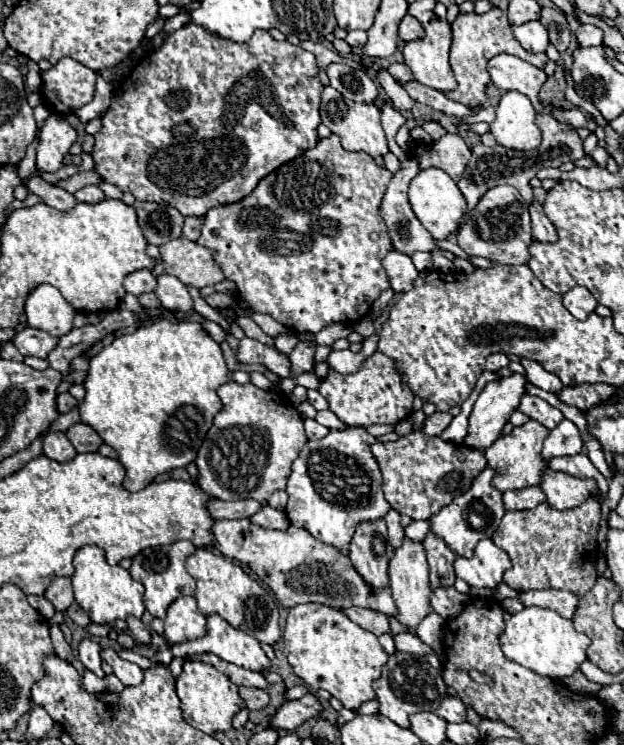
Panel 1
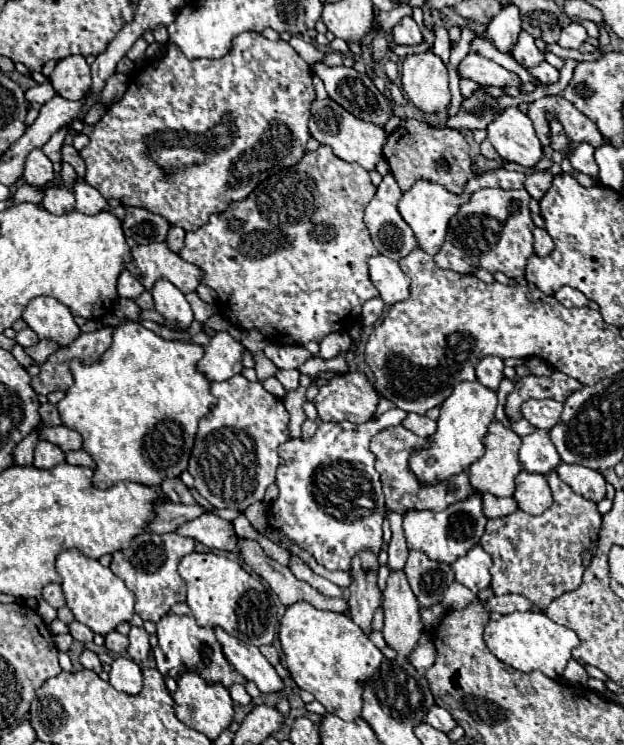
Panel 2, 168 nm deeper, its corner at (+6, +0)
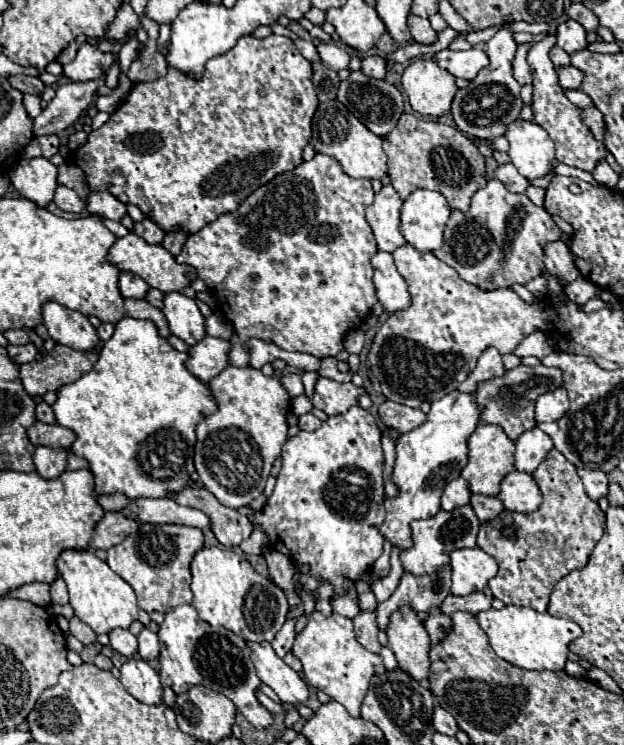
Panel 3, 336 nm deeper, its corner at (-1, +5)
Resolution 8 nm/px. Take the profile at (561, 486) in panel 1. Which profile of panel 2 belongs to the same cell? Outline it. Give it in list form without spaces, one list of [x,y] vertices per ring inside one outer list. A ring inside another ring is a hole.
[[[521,471],[515,483],[517,483],[517,489],[513,497],[517,499],[519,509],[523,509],[525,513],[541,515],[553,505],[553,493],[545,475]]]

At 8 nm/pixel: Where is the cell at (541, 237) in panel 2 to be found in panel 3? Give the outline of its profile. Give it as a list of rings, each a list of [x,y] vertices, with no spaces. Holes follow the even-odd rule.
[[[552,242],[548,248],[546,248],[546,258],[544,258],[544,264],[546,264],[546,272],[548,276],[554,276],[558,278],[558,282],[562,286],[568,286],[570,282],[574,282],[576,278],[580,278],[582,274],[578,272],[576,264],[574,264],[574,256],[572,252],[568,250],[568,246],[564,242]]]

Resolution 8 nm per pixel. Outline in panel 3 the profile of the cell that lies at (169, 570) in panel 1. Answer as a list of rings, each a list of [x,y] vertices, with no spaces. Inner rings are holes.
[[[142,524],[138,532],[126,536],[120,544],[108,548],[108,566],[124,578],[132,590],[136,592],[138,606],[146,612],[158,610],[162,614],[174,610],[180,604],[190,604],[192,602],[192,592],[190,592],[190,562],[198,550],[204,546],[204,534],[198,528],[192,526],[178,526],[178,524]]]

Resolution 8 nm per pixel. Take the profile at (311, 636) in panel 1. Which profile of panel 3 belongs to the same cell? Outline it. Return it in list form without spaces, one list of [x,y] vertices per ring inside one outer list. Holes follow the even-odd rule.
[[[312,612],[310,622],[296,636],[292,652],[296,654],[296,658],[300,658],[308,684],[322,690],[332,700],[340,702],[350,716],[360,716],[360,704],[368,692],[374,668],[382,664],[382,658],[378,654],[370,654],[356,642],[350,618],[344,618],[336,612],[326,618],[320,612]]]

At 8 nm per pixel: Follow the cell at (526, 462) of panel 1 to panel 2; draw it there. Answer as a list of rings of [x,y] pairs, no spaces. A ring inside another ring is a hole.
[[[493,421],[489,431],[487,431],[487,451],[485,455],[475,461],[469,467],[469,477],[471,477],[471,485],[475,487],[475,491],[481,493],[493,493],[497,497],[509,497],[515,493],[515,477],[521,471],[521,463],[519,463],[519,447],[521,447],[521,437],[511,431],[509,425],[503,425],[499,421]]]

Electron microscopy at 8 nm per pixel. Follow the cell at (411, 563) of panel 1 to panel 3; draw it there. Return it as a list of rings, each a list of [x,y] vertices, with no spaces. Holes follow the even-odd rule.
[[[398,610],[390,616],[388,648],[396,654],[398,666],[410,674],[416,682],[422,682],[430,674],[430,638],[414,610]]]

